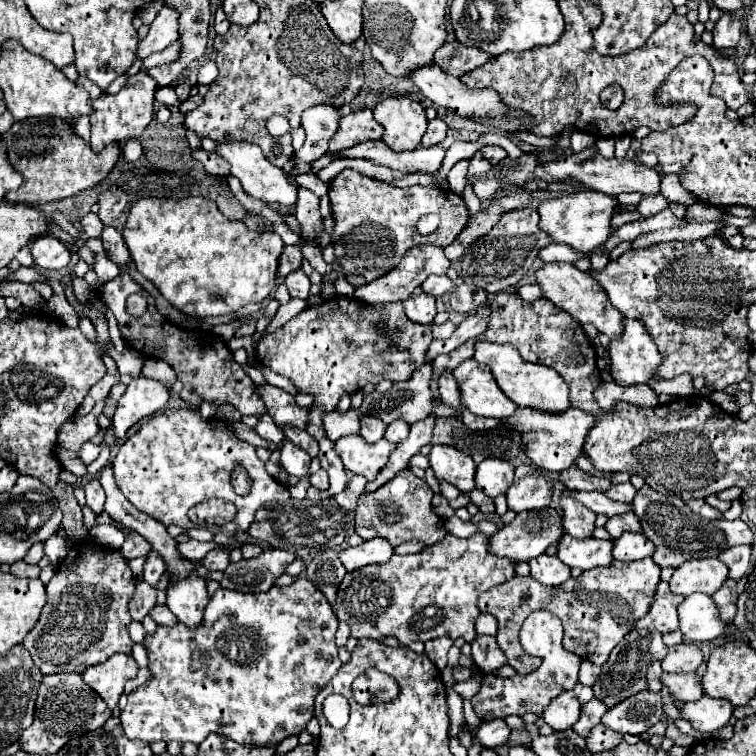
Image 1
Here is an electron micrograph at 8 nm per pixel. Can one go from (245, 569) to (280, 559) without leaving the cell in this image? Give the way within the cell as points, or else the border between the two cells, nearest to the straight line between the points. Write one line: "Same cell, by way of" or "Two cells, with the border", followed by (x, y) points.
Same cell, by way of (262, 561)

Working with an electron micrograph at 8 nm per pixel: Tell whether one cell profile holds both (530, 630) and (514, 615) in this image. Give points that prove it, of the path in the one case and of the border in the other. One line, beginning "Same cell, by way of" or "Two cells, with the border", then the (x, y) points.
Two cells, with the border (538, 657), (527, 654), (523, 650), (519, 641), (521, 625), (536, 610), (542, 609), (551, 612)

